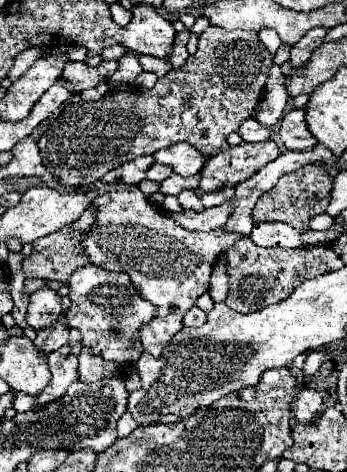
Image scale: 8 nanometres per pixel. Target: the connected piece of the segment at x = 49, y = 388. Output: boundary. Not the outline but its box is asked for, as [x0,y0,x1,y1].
[36,349,78,405]

